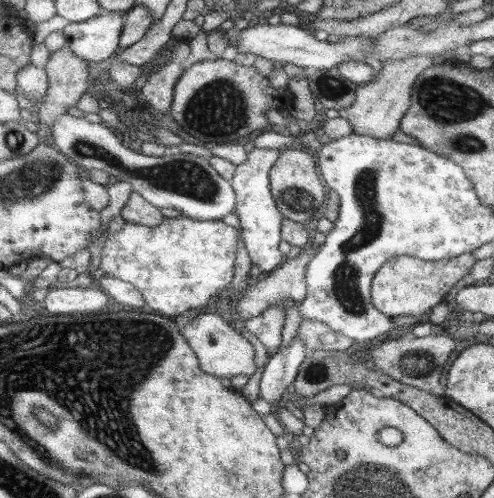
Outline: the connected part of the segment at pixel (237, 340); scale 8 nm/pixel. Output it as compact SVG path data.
M201 313L193 318L181 333L184 335L190 349L198 357L198 366L207 374L218 379L231 378L245 374L251 376L255 370L253 362L253 347L233 327L229 326L217 313Z

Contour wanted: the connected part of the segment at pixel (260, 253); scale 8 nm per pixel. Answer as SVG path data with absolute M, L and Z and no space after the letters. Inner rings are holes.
M254 147L246 155L246 162L235 167L232 180L229 182L234 190L234 212L239 219L243 244L247 249L250 262L257 266L262 275L275 270L285 260L284 254L277 249L283 218L272 199L268 179L269 169L275 164L281 150L261 150Z

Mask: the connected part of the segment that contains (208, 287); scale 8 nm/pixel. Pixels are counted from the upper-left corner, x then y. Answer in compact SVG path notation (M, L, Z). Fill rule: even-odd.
M180 216L165 218L161 224L151 227L125 222L119 231L105 241L100 254L100 268L105 274L131 284L141 294L147 310L163 316L175 316L183 310L202 307L211 296L215 298L221 295L230 285L234 276L238 234L239 231L221 220L197 220Z

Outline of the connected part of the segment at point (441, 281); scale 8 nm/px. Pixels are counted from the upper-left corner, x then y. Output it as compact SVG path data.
M463 253L455 258L425 262L418 258L398 255L391 258L377 273L374 273L370 286L370 298L373 305L385 315L422 316L435 304L447 300L450 292L471 270L476 258L471 253Z

